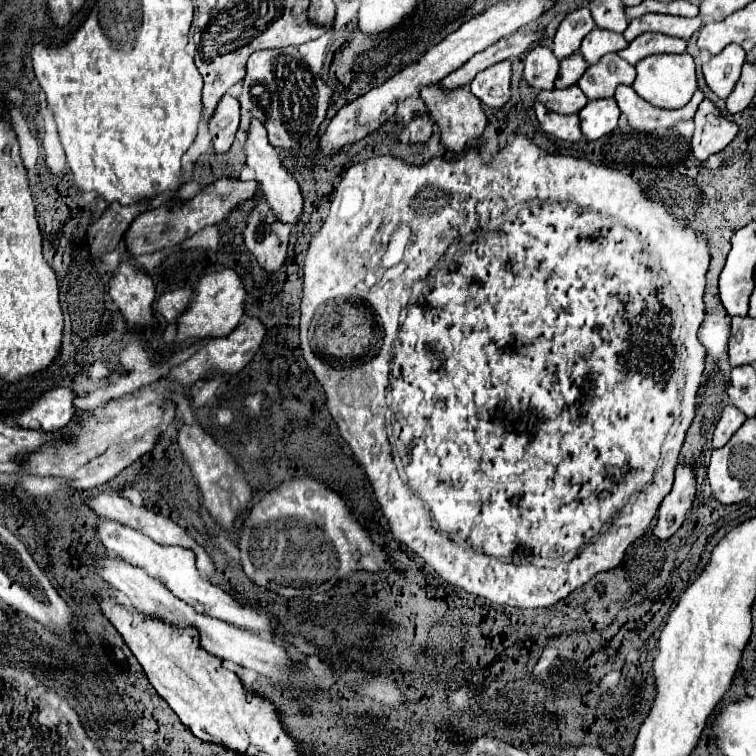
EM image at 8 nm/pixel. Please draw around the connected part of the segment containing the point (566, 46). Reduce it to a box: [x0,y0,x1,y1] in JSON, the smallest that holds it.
[552,7,596,59]

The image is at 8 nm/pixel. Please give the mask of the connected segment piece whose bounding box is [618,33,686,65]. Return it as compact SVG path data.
M644 33L636 37L624 51L618 51L622 59L626 59L630 65L636 65L638 61L646 59L648 55L662 55L662 53L684 53L686 41L662 33Z

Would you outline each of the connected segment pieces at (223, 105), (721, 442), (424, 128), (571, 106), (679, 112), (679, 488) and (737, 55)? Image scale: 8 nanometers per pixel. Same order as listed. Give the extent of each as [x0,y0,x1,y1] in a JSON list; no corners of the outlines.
[[208,93,240,153],[714,405,746,449],[408,113,432,143],[538,87,588,115],[614,85,704,131],[652,465,696,541],[702,45,744,99]]

